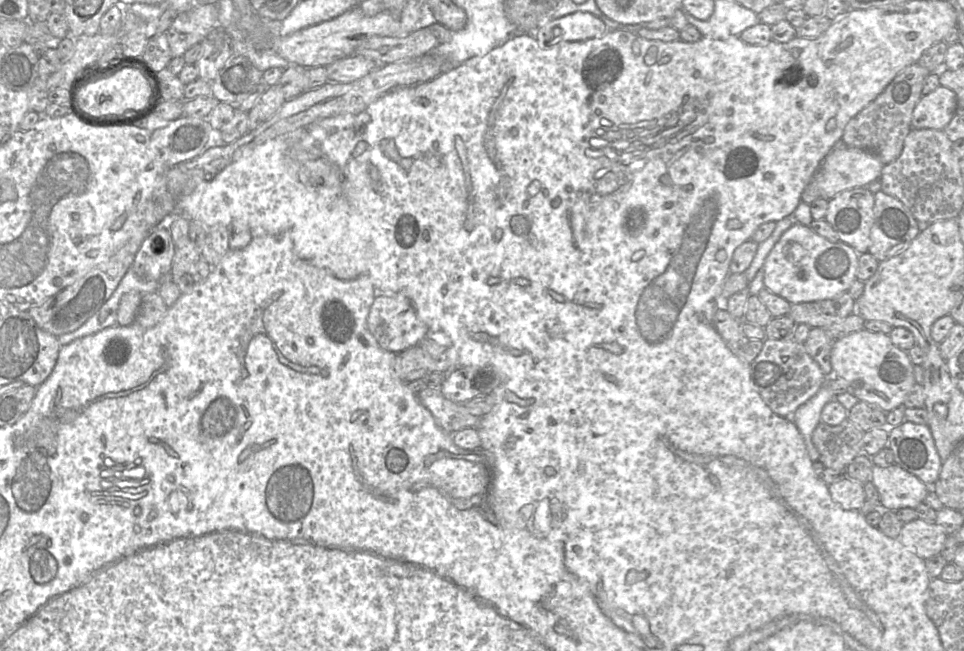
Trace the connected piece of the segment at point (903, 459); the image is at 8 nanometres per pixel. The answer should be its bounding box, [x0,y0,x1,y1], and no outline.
[887,421,943,486]

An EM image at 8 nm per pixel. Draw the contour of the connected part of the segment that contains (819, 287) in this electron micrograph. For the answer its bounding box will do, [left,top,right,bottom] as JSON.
[762,222,859,304]

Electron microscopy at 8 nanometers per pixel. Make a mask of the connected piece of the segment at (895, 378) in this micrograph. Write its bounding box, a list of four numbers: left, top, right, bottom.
[831,329,916,412]

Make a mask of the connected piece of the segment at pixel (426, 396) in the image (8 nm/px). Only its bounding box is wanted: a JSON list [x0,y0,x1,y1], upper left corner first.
[416,387,481,433]

